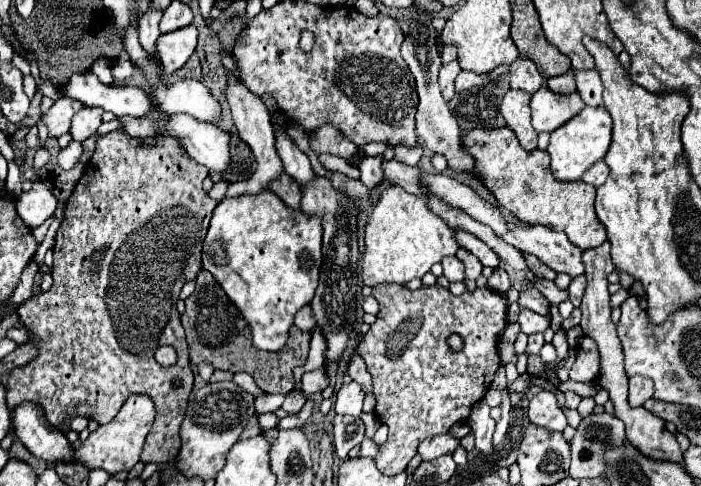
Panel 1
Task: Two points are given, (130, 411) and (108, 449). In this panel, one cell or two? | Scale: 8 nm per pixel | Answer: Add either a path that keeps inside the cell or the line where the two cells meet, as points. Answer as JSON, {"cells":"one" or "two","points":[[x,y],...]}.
{"cells":"one","points":[[124,431]]}

